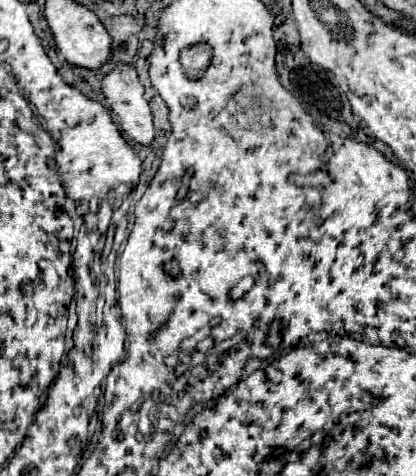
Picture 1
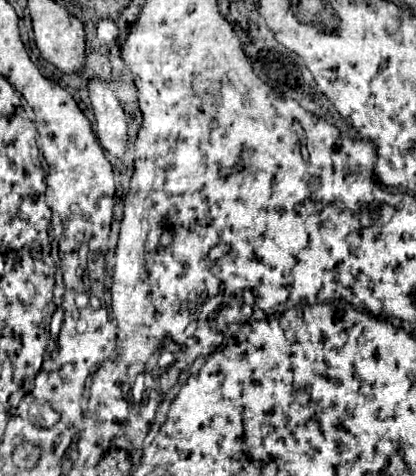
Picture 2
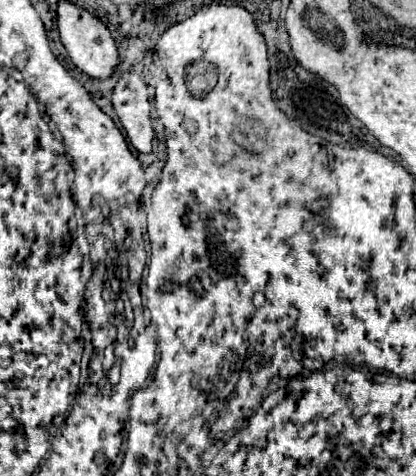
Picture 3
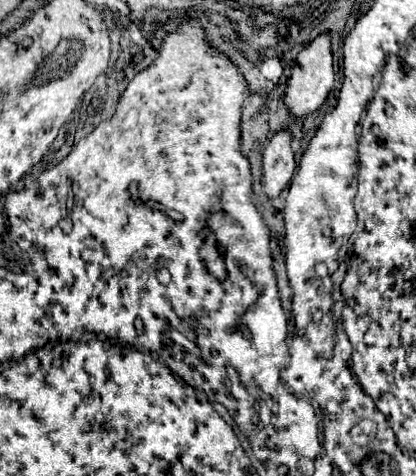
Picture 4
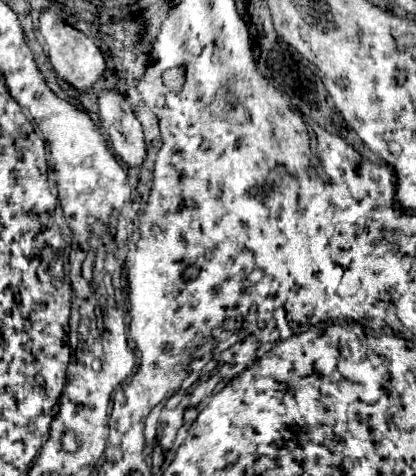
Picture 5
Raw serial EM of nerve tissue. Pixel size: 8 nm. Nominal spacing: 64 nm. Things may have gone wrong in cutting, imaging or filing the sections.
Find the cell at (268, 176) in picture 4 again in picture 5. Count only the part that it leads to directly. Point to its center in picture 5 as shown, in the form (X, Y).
(127, 132)

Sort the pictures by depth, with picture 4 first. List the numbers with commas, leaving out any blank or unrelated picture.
4, 2, 5, 1, 3

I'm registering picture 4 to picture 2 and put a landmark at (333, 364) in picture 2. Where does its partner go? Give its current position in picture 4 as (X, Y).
(65, 409)

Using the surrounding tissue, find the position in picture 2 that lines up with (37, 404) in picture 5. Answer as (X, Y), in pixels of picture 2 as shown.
(11, 379)

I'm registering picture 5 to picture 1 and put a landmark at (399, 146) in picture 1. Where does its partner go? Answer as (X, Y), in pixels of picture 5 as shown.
(376, 135)

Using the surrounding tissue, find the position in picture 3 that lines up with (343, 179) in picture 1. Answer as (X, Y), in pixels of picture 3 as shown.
(347, 193)

